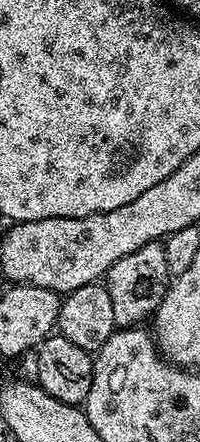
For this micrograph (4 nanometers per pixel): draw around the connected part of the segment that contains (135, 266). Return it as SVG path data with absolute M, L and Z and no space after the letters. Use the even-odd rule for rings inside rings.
M161 241L149 242L136 252L128 252L107 272L104 285L108 296L112 296L112 313L116 316L116 327L134 328L151 317L158 305L166 298L172 281L168 270L165 248Z

